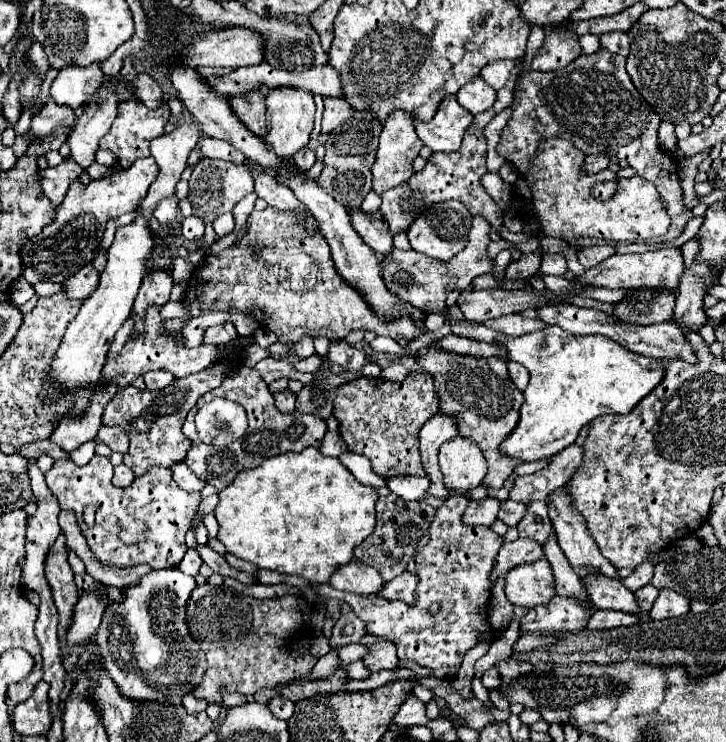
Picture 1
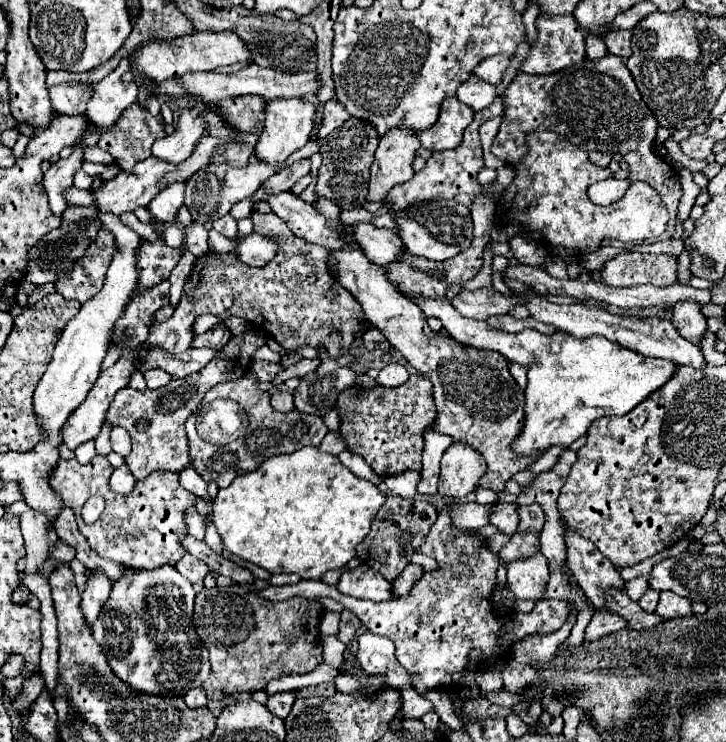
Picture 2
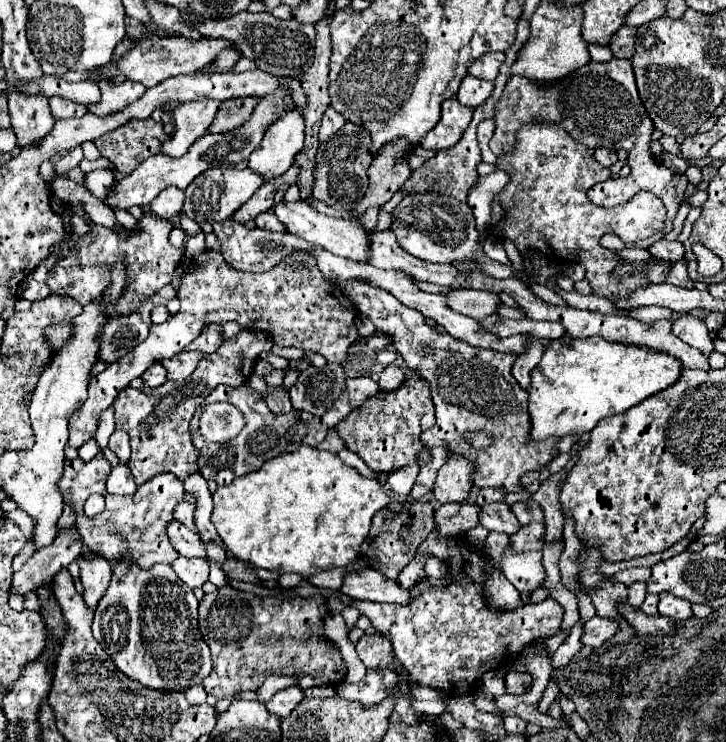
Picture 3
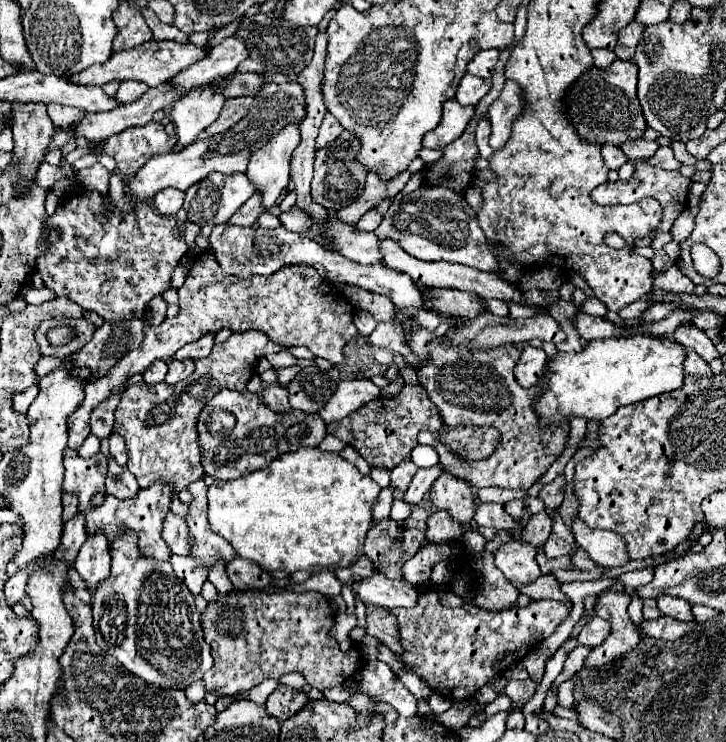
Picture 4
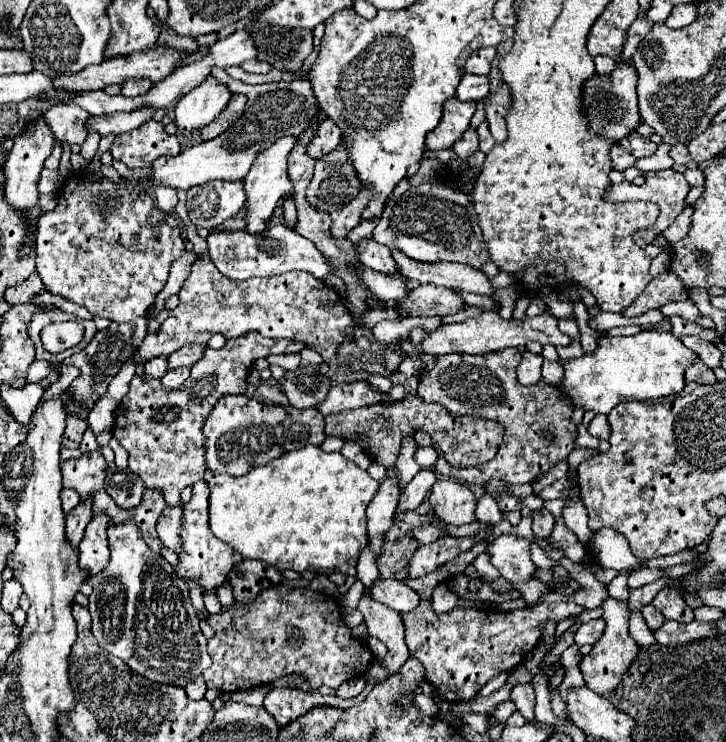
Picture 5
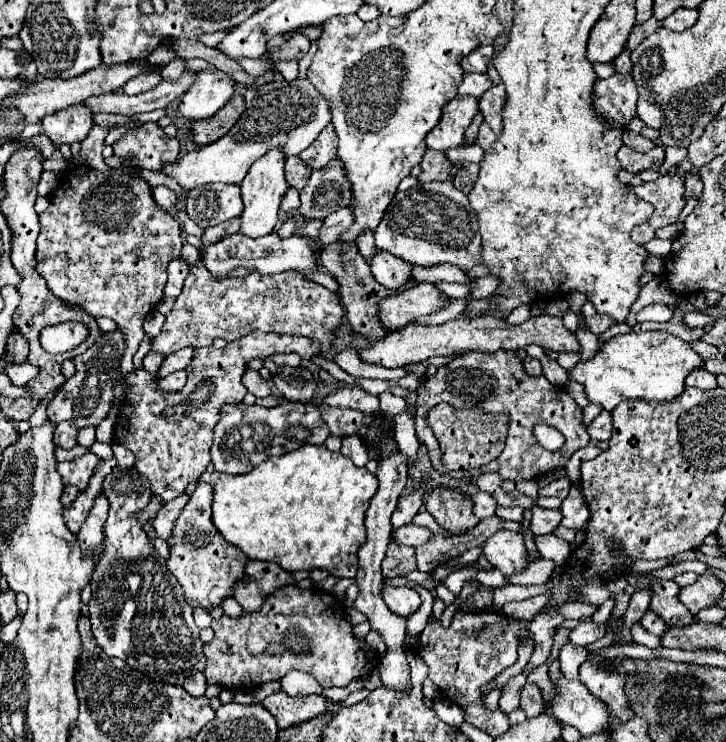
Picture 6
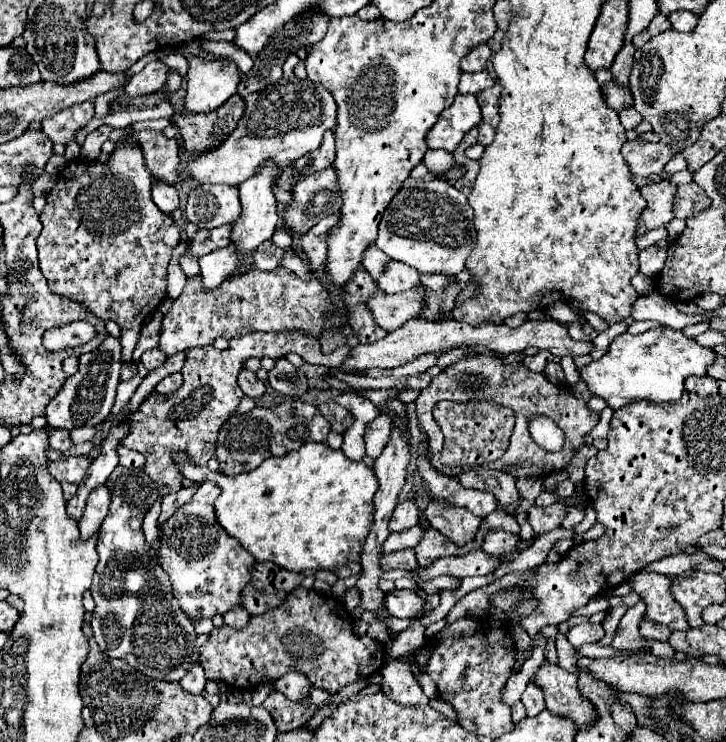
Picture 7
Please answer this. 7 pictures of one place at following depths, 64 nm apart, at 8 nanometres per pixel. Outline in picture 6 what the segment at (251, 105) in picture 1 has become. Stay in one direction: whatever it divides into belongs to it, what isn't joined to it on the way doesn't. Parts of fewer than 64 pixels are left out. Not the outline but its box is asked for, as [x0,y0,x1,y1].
[192,94,244,146]

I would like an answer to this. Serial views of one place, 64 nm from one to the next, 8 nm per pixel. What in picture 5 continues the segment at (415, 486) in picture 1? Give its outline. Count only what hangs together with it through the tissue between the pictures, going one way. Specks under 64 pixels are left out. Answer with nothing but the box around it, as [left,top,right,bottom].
[396,440,420,490]

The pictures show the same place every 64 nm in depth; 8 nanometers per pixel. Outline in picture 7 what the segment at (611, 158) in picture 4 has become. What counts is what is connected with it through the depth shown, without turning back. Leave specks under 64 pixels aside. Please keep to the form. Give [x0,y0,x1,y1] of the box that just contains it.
[622,140,672,178]

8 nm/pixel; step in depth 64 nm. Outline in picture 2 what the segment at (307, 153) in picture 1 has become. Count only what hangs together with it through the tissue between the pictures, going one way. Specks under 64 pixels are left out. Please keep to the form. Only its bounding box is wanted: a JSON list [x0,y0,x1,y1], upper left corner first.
[254,158,310,202]

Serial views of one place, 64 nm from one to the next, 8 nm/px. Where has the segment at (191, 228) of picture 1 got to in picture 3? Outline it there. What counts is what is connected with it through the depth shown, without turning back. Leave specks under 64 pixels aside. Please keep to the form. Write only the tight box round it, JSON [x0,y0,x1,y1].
[185,230,206,258]

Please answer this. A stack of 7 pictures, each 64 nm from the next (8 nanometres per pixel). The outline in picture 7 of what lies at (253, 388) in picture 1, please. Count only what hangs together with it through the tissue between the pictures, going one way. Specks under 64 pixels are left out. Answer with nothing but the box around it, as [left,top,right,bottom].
[216,400,330,474]

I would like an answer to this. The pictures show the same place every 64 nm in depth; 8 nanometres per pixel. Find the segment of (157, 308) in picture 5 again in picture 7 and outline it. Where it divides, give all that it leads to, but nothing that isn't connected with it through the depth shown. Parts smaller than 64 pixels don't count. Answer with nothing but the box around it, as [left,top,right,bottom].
[166,242,186,300]

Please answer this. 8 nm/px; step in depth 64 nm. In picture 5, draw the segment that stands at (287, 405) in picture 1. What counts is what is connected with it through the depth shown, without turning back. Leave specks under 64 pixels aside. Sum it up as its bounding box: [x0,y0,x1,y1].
[248,370,289,408]

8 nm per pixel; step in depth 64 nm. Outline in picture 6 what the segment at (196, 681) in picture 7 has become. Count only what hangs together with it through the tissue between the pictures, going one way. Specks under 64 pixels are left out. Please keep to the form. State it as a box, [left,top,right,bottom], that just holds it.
[184,672,206,698]

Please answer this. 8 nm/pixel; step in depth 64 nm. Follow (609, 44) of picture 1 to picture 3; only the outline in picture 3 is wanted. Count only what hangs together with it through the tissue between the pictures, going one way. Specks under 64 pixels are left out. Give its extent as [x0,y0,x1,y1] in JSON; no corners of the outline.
[610,26,636,58]

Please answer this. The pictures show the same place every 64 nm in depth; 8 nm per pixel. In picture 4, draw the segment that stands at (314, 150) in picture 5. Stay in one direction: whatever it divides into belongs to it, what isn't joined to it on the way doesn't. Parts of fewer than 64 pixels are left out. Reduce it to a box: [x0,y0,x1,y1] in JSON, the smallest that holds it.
[316,112,342,148]

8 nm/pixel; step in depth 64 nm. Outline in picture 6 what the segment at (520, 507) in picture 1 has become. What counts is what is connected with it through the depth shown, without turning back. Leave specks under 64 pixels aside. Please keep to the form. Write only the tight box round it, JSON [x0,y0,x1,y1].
[470,492,496,520]

